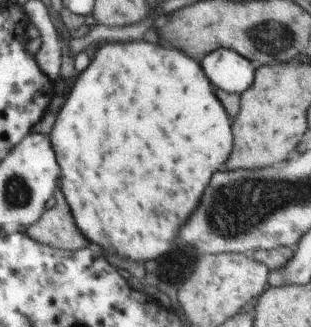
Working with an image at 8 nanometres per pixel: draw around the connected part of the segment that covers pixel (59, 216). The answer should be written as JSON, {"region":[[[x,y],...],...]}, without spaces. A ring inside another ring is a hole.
{"region":[[[60,191],[56,195],[58,195],[55,197],[56,205],[45,210],[36,224],[29,225],[26,235],[42,245],[69,252],[88,247],[88,241],[74,225],[74,219],[64,201],[64,195]]]}

